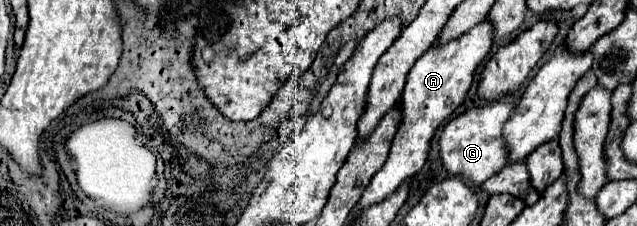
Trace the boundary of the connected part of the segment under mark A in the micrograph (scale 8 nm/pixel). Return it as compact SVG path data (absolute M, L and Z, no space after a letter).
M484 18L480 24L472 26L472 30L466 30L464 34L460 34L458 38L454 38L450 42L446 42L446 44L436 42L430 50L426 50L426 54L422 54L416 60L416 64L412 66L412 70L408 74L404 92L400 96L402 122L392 140L390 156L388 156L386 164L374 174L368 188L364 190L364 194L358 202L358 210L382 202L386 196L390 196L394 190L398 190L398 186L406 178L414 176L426 164L428 152L430 152L430 142L432 142L438 126L464 102L464 98L472 86L476 68L480 66L480 62L492 48L492 32L494 32L492 20Z

